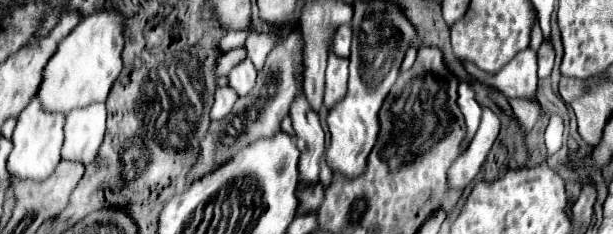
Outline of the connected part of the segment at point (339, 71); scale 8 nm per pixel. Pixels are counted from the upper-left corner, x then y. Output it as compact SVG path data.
M329 53L327 71L325 71L325 107L331 109L337 101L341 101L347 93L347 73L349 61Z

